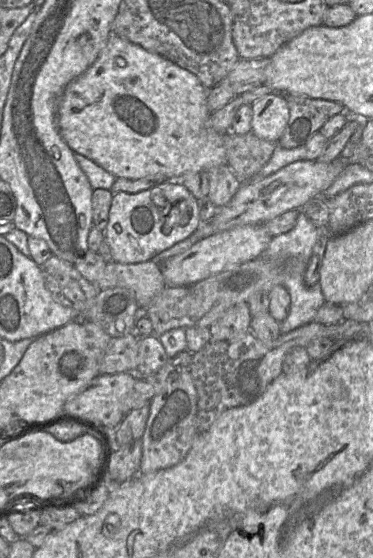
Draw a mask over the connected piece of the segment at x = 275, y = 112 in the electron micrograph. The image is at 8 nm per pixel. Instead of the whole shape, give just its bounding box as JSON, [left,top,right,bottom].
[251,93,290,144]

